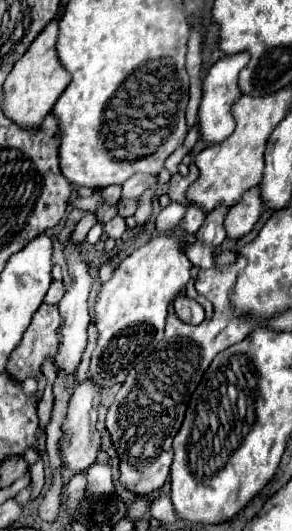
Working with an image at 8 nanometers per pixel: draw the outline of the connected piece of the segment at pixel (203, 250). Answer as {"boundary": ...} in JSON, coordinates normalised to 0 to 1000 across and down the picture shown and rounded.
{"boundary":[[[747,388],[733,399],[719,399],[692,422],[692,429],[671,437],[671,456],[664,460],[637,460],[637,482],[651,482],[651,493],[671,505],[726,505],[733,493],[733,471],[767,456],[774,448],[774,433],[760,426],[767,407],[774,407],[781,392],[774,388]]]}

